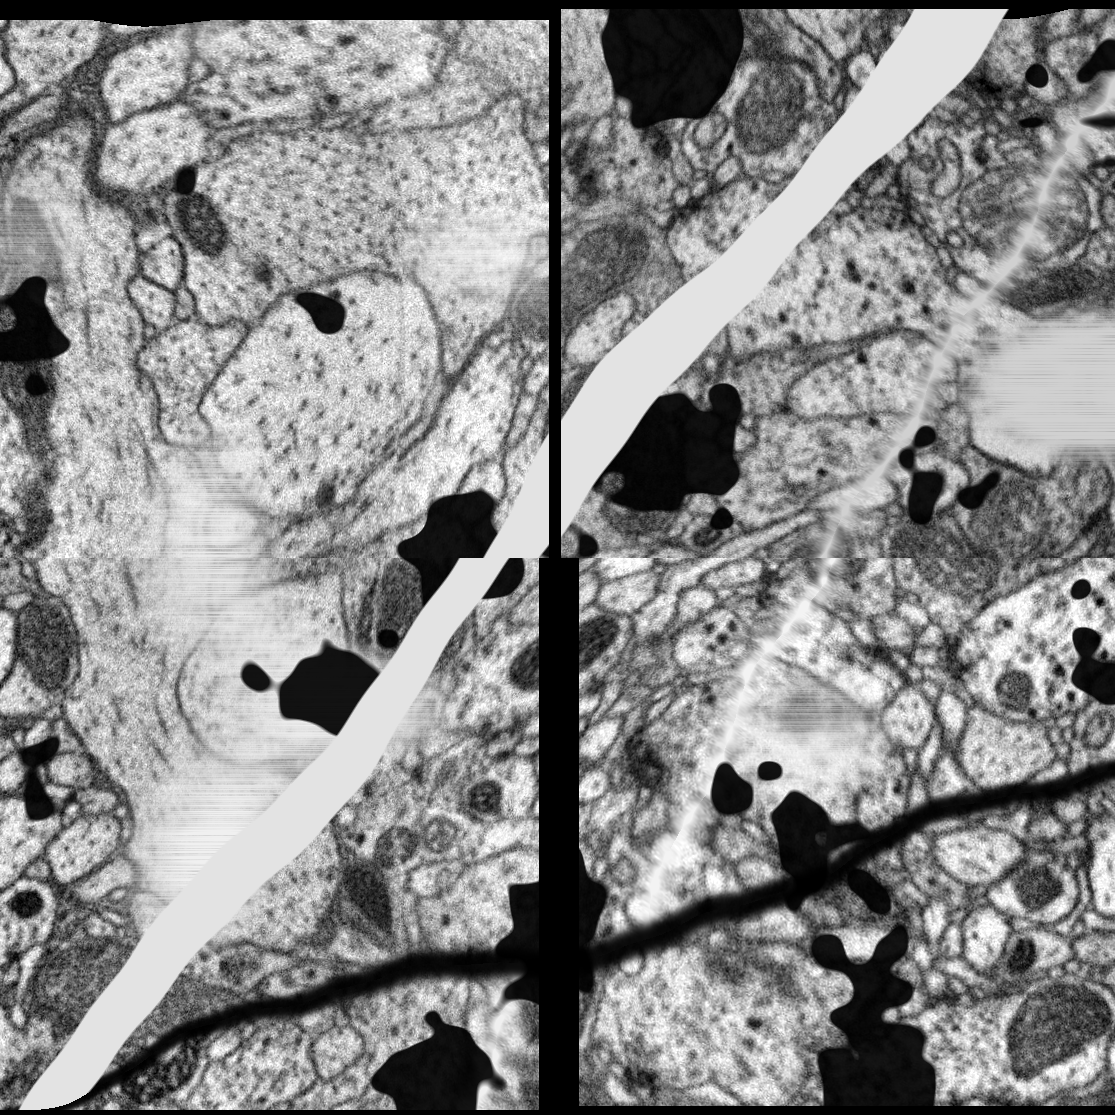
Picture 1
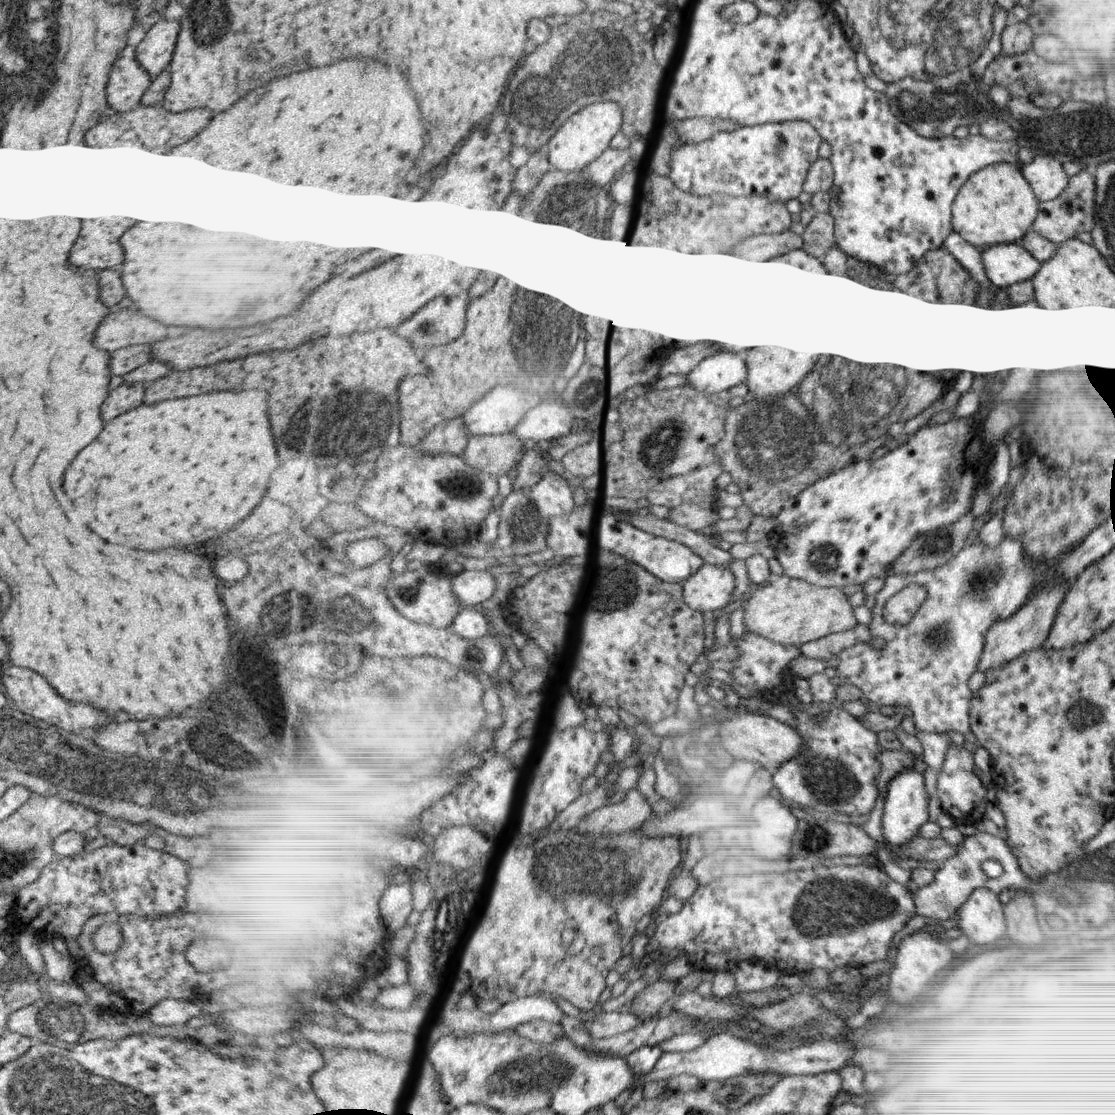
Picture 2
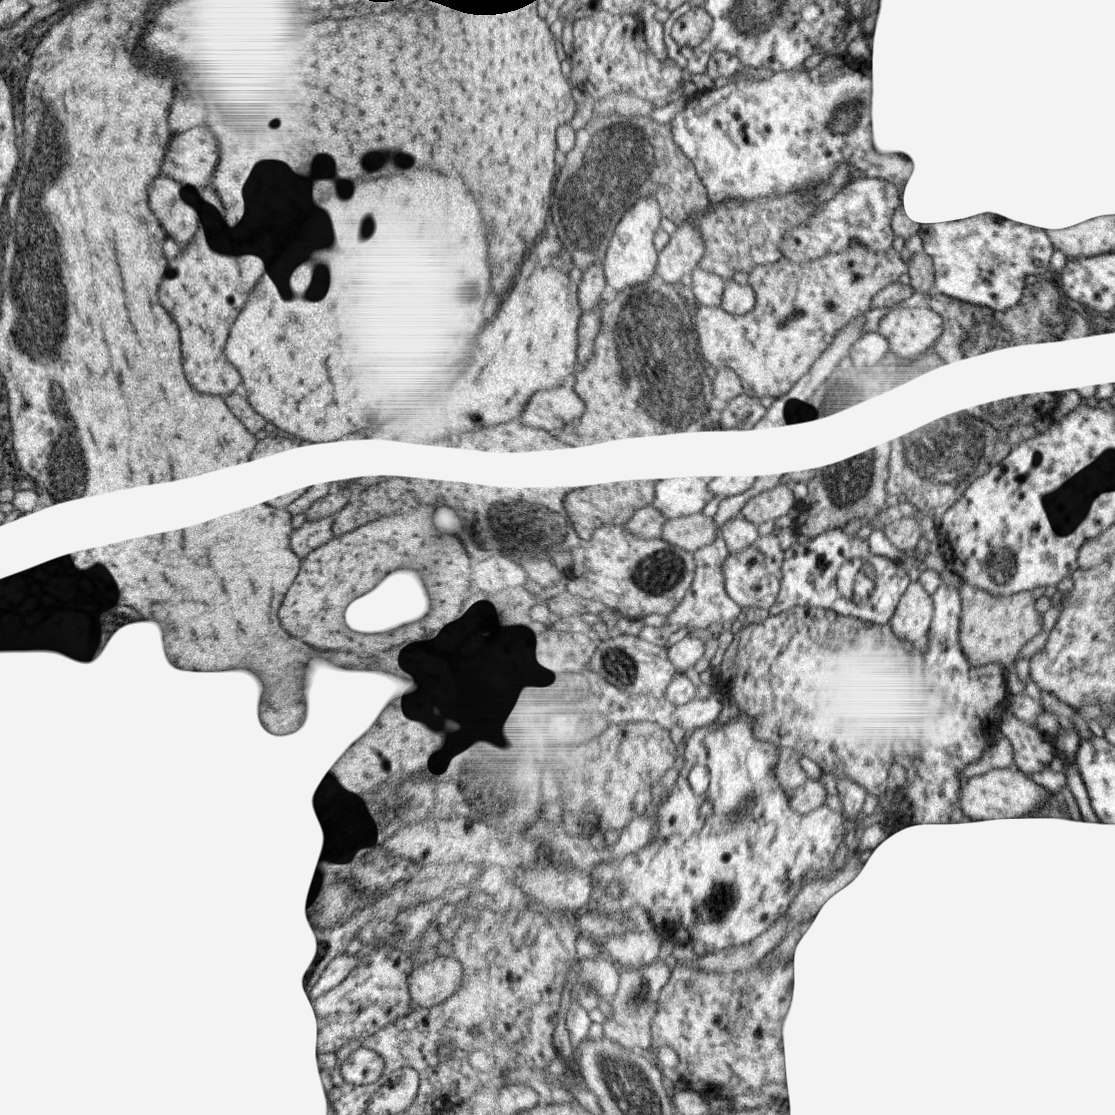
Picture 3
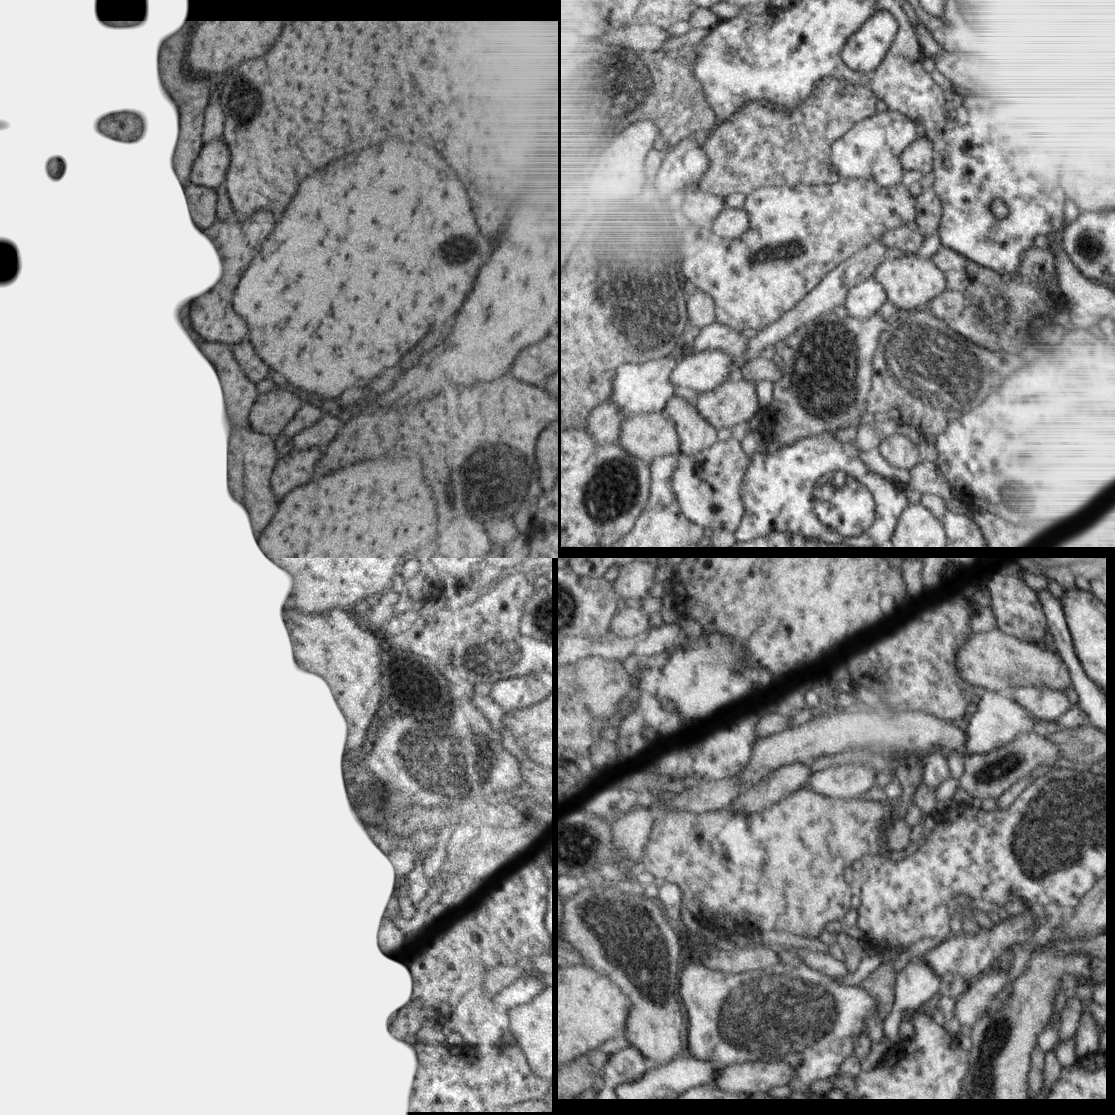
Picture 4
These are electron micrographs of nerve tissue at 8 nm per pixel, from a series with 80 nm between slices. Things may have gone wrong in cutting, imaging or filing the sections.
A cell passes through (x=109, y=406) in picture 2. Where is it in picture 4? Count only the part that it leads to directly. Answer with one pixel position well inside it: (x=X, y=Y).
(x=295, y=470)

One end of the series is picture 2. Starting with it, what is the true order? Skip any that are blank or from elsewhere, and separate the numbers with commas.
2, 1, 3, 4

